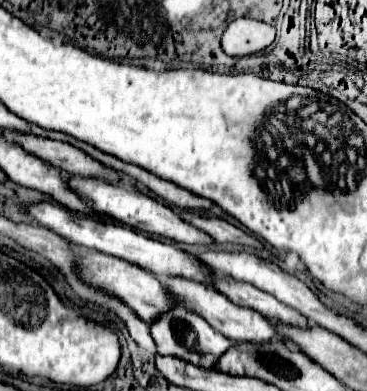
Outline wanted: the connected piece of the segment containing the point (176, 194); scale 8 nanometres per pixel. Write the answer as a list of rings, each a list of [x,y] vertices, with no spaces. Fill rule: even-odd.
[[[31,125],[31,133],[37,135],[37,137],[47,137],[47,139],[55,139],[55,141],[65,141],[65,143],[71,143],[71,145],[83,149],[85,153],[89,153],[89,155],[95,157],[97,161],[103,161],[105,165],[111,165],[111,169],[119,169],[121,173],[125,173],[125,175],[131,177],[133,181],[137,181],[137,183],[141,183],[143,187],[147,187],[149,191],[153,191],[157,197],[161,197],[161,199],[165,199],[167,203],[177,205],[177,207],[181,207],[181,209],[185,209],[185,211],[191,211],[191,209],[215,211],[215,213],[219,211],[213,201],[203,199],[203,197],[199,197],[199,195],[195,195],[195,193],[191,193],[191,191],[187,191],[187,189],[175,185],[175,183],[171,183],[171,181],[165,181],[165,179],[161,179],[161,177],[157,177],[157,175],[153,175],[153,173],[149,173],[147,169],[143,169],[143,167],[139,167],[139,165],[125,163],[125,161],[121,161],[119,157],[107,155],[107,153],[103,153],[103,151],[91,147],[89,143],[83,143],[83,141],[79,141],[79,139],[67,135],[67,133],[47,131],[47,129],[41,129],[41,127],[37,127],[37,125]]]

